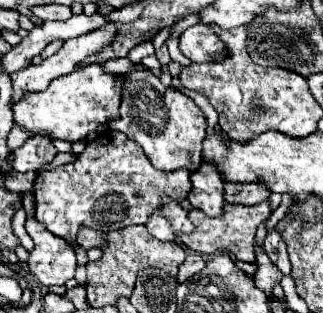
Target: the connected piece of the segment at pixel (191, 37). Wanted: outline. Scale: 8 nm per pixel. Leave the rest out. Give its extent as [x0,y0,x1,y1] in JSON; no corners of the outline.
[179,26,227,62]

